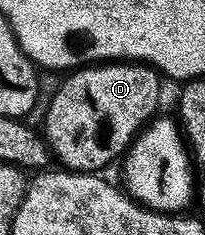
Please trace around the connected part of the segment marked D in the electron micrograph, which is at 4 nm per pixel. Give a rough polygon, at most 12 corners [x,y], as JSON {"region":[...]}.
{"region":[[144,62],[85,64],[43,137],[60,167],[98,173],[156,117]]}

